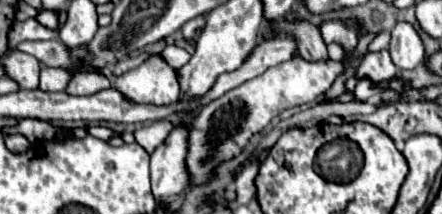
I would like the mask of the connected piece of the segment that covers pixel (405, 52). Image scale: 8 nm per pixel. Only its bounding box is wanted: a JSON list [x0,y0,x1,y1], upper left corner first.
[390,21,424,69]

